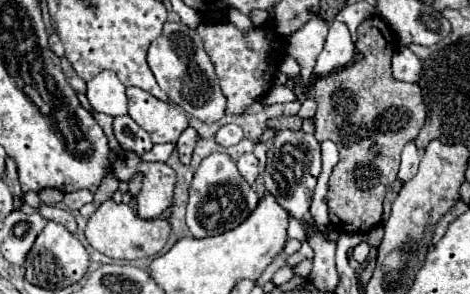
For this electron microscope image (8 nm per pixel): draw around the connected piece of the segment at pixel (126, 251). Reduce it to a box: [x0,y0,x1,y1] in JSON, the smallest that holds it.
[85,200,169,260]

